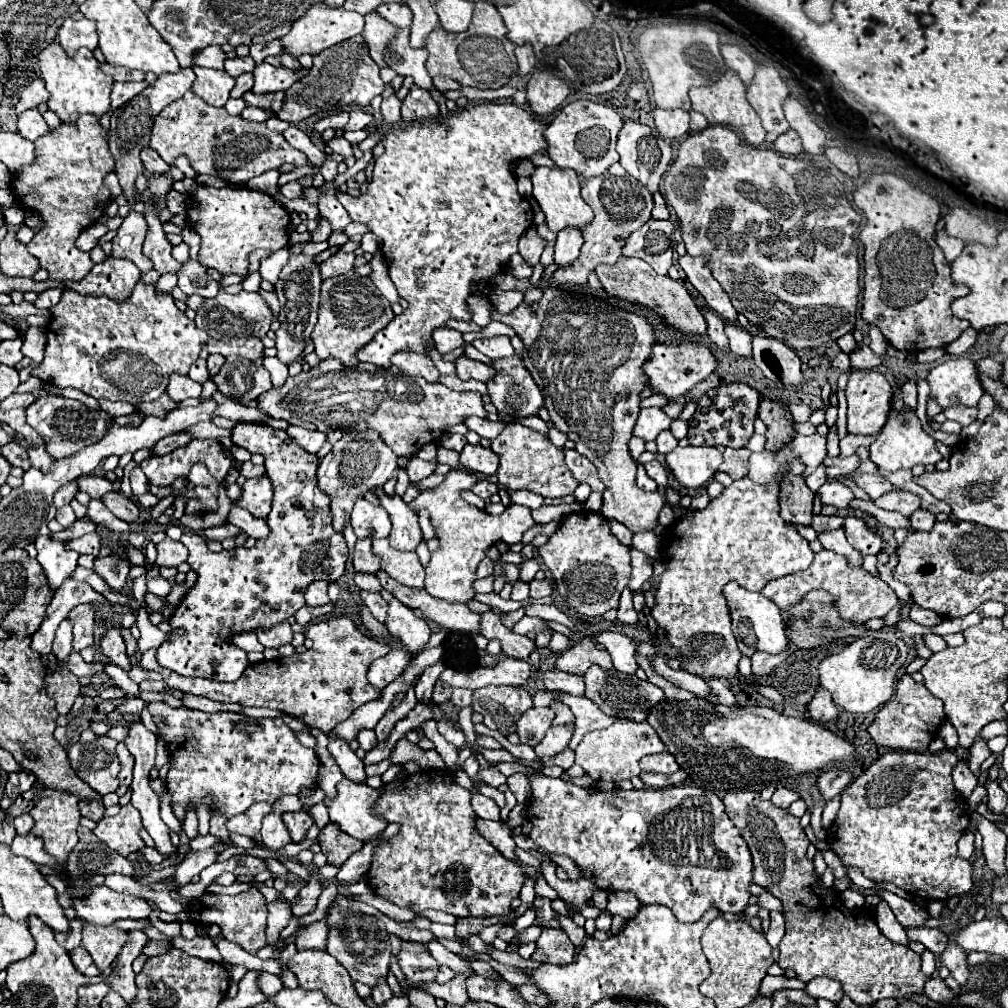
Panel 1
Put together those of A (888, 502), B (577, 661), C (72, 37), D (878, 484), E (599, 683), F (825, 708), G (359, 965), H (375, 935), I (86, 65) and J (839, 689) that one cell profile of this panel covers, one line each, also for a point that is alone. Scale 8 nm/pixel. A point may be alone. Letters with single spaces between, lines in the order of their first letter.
A
B
C
D
E
F
G H
I
J

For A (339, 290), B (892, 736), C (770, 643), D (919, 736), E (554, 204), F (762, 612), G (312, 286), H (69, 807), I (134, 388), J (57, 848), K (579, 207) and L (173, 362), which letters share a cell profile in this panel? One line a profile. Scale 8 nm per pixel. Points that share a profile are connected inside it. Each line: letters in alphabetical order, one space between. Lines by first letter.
A
B D
C F
E K
G
H J
I L

